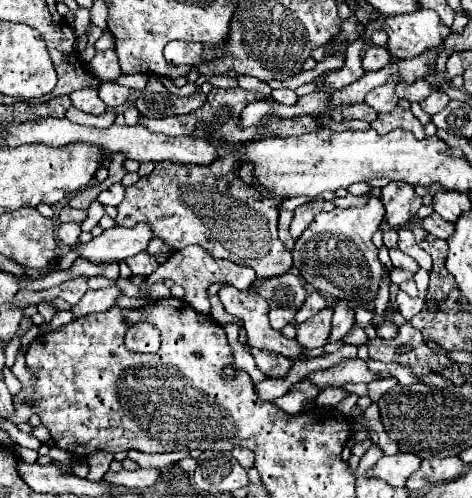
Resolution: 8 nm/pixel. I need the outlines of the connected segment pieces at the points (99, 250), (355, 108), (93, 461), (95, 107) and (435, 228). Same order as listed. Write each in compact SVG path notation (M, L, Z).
M135 225L131 229L113 227L113 229L105 229L99 237L93 237L87 243L77 243L73 251L95 265L113 263L145 251L151 237L153 233L147 225Z
M365 103L347 105L347 107L343 107L341 113L343 113L343 119L345 119L345 121L349 121L349 119L363 119L363 121L367 121L367 123L373 123L375 117L377 117L377 113L375 113L369 105L365 105Z
M91 453L91 457L87 457L87 465L89 465L89 473L87 477L91 481L99 481L107 471L109 471L109 463L113 461L113 453Z
M87 87L87 89L79 89L79 91L71 93L71 101L73 101L73 107L77 107L83 113L99 115L107 109L99 97L99 89L95 89L95 87Z
M431 213L429 217L421 219L419 227L421 227L421 229L425 229L427 233L431 233L431 235L439 237L439 239L447 239L447 237L453 233L453 229L455 229L455 227L453 227L453 223L443 221L443 217L439 217L437 213Z

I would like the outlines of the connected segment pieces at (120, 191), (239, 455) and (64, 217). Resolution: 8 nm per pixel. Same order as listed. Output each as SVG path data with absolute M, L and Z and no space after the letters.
M117 183L117 185L111 185L109 189L101 191L101 195L97 197L97 201L103 203L103 205L115 205L117 207L123 201L123 195L125 195L125 187Z
M233 449L231 455L233 455L245 469L249 469L249 467L253 465L253 451L249 451L249 449Z
M63 207L61 213L59 213L59 221L61 223L67 223L67 221L85 221L87 213L85 211L79 211L79 209L71 209L71 207Z

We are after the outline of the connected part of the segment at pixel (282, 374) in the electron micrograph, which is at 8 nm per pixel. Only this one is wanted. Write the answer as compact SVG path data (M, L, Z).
M255 349L253 357L255 357L257 367L271 379L285 379L291 369L291 361L287 361L287 357L277 355L277 353L267 353L267 351Z

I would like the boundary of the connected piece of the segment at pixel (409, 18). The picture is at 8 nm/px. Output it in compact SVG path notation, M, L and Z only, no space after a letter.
M431 9L389 15L383 21L383 31L389 35L387 49L397 59L409 59L427 49L435 49L443 43L443 37L451 33Z

